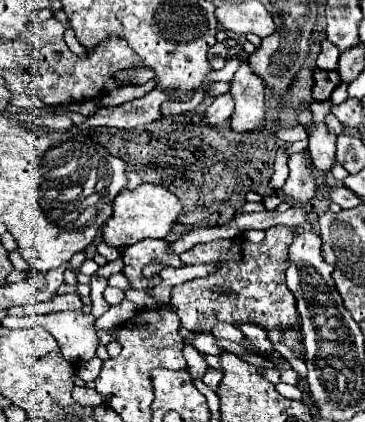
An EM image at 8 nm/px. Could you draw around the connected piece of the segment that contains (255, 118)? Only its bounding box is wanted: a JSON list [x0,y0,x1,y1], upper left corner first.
[230,65,264,133]

